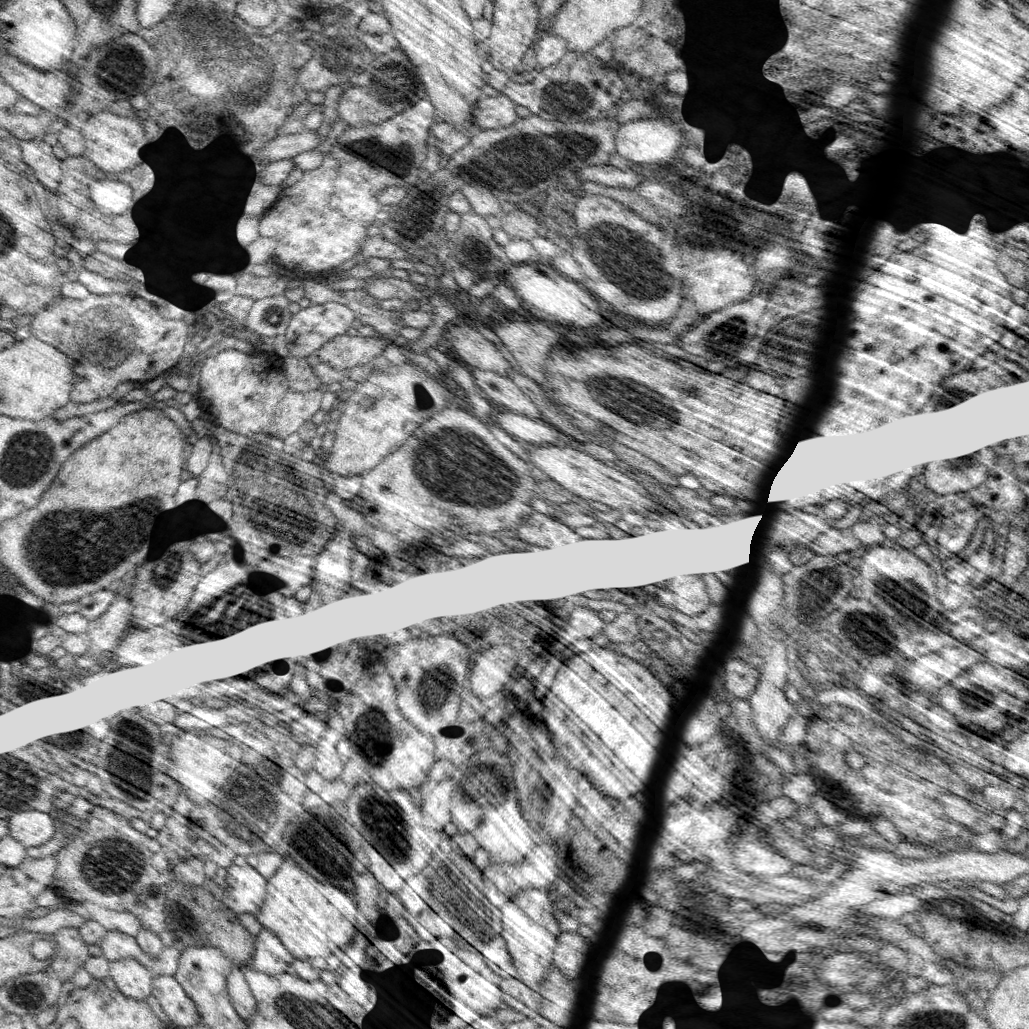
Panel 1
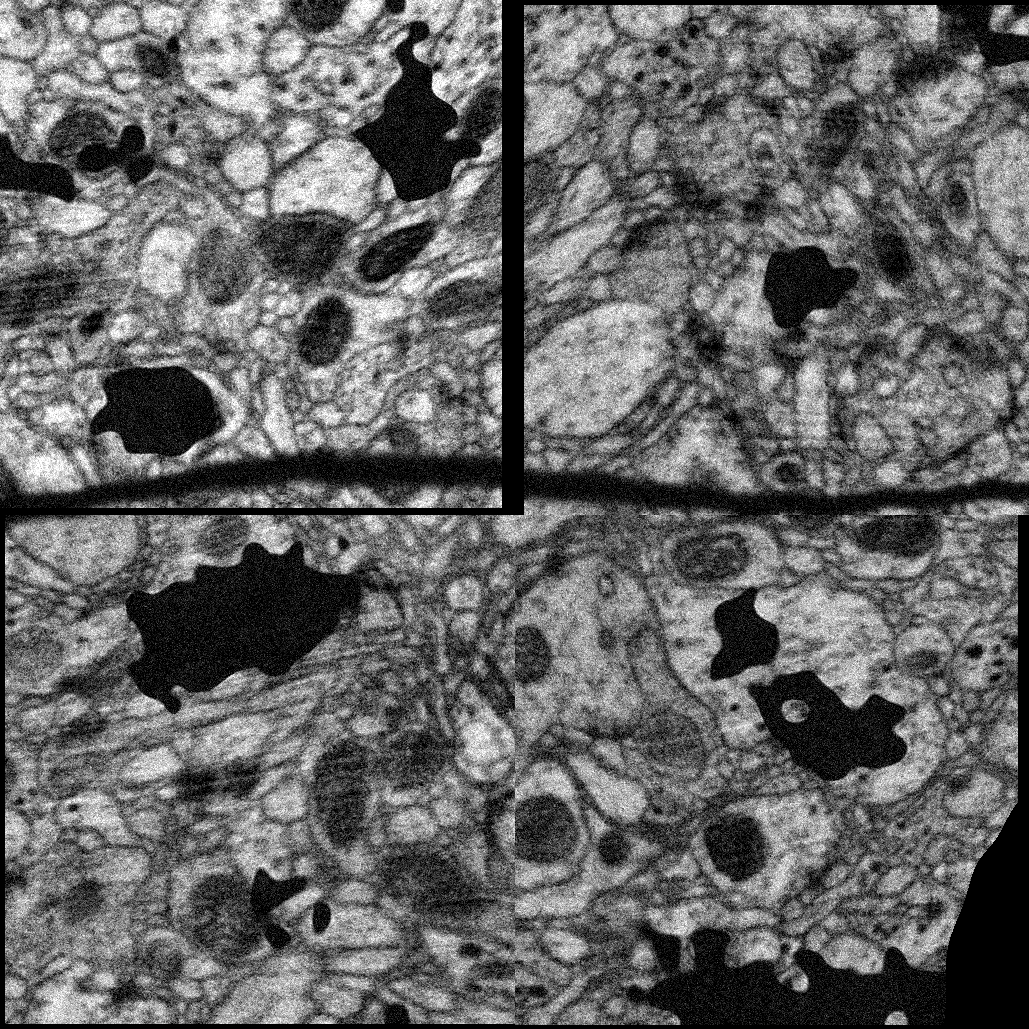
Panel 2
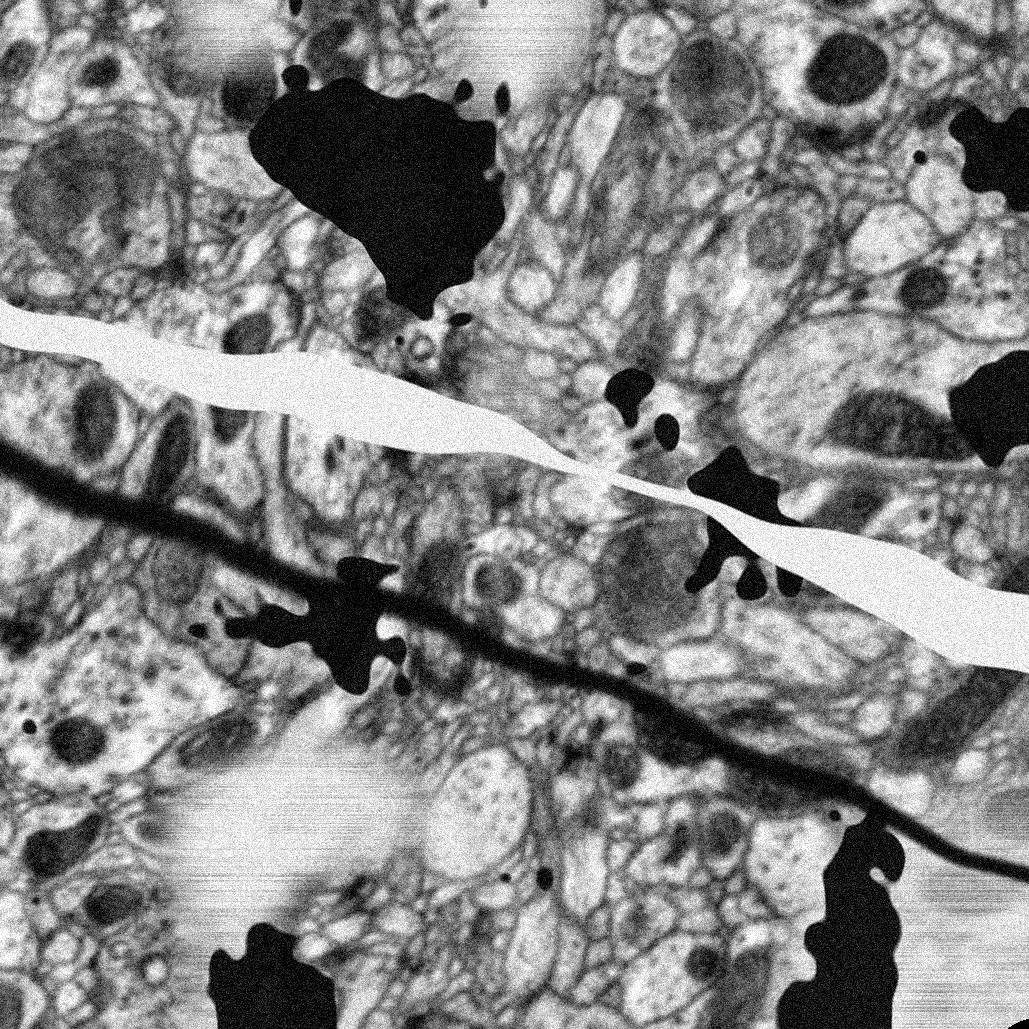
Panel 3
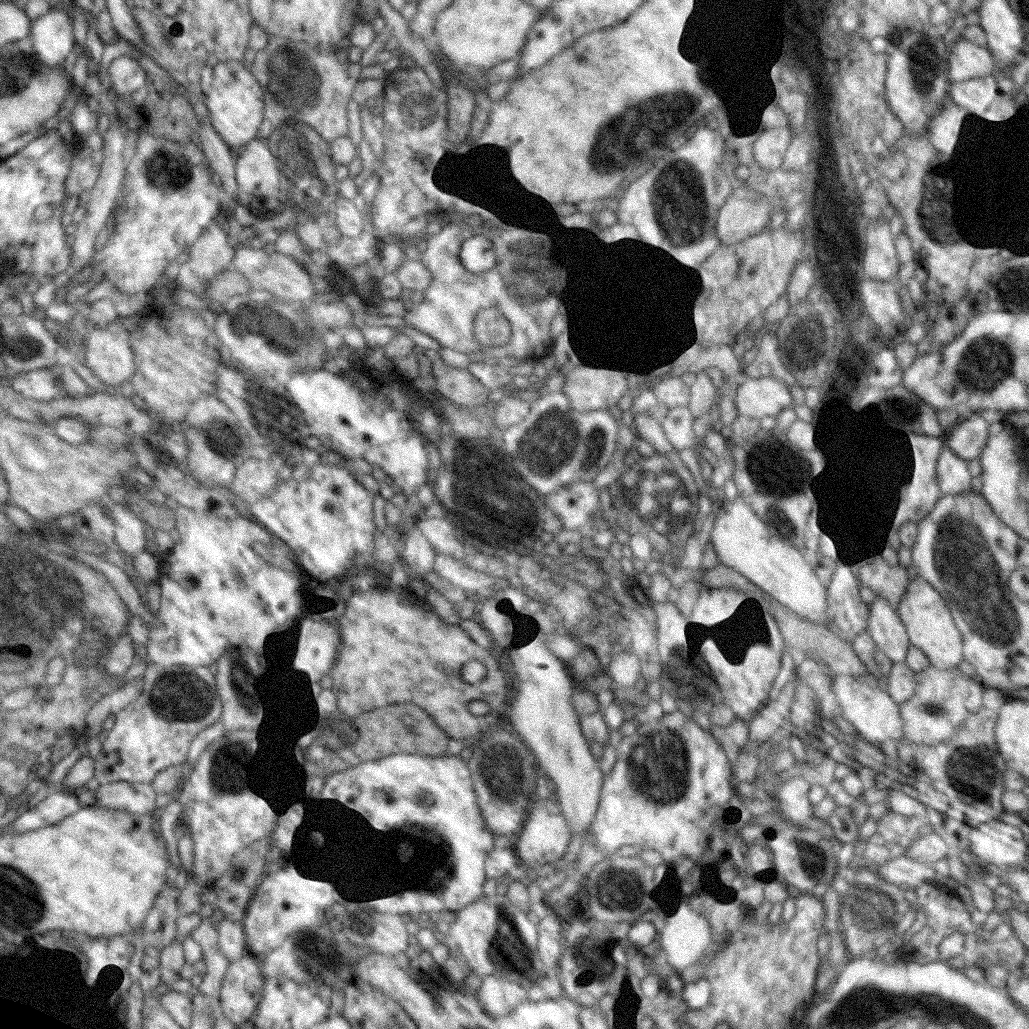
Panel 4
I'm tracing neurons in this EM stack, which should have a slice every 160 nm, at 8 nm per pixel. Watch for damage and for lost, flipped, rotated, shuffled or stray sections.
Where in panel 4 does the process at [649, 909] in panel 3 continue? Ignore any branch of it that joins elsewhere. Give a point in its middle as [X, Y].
[883, 628]

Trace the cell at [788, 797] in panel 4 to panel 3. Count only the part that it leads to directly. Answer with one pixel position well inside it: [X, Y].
[362, 977]

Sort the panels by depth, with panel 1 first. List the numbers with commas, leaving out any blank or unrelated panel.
1, 2, 3, 4

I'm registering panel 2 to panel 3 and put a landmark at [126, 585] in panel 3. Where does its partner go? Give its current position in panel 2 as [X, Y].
[726, 744]

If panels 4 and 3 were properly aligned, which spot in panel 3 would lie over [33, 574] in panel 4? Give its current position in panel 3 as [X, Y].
[127, 183]

